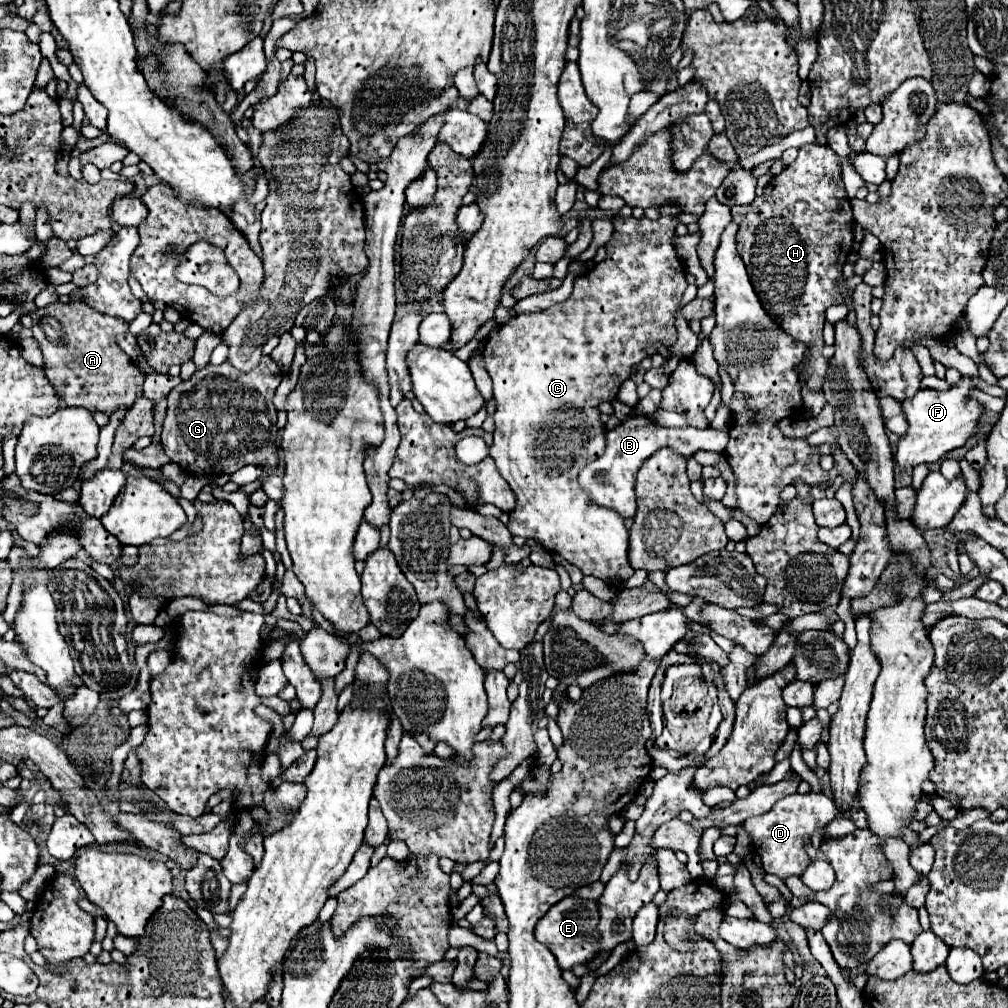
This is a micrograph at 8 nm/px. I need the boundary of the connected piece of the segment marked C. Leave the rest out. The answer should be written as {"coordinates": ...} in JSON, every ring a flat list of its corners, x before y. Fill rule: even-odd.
{"coordinates":[[665,202,665,206,659,208,659,218,657,220,649,220,649,218,623,218,619,214,615,214,611,218,613,222,613,234,609,238,609,242,605,244,607,248,607,258,603,262,599,262,593,270,589,270,587,274,581,274,575,278,573,282,573,292,571,296,561,302,561,304,553,304,551,308,543,310,543,312,535,312,535,314,521,314,521,316,515,316,511,322,507,322,505,326,501,326,495,334,491,334,489,342,485,344,485,350,483,350,483,362,485,362,485,370,487,374,491,376,493,380,493,394,495,394,495,400,497,400,497,412,495,412,495,442,489,450,491,458,495,460,501,476,507,480,507,484,511,486,517,502,515,502,515,508,513,512,509,514,509,532,513,536,523,536,523,538,531,538,531,540,537,540,545,550,549,552,555,552,559,556,563,556,569,564,577,566,585,576,595,576,595,578,601,578,601,580,607,580,607,582,619,582,619,580,627,580,633,576,633,568,629,566,629,560,627,560,627,546,629,546,629,532,625,530,623,526,623,520,617,512,605,508,605,506,597,506,595,502,589,502,589,494,585,494,585,490,581,490,579,482,577,482,577,474,593,460,593,458,599,458,601,456,601,450,605,450,605,426,603,422,599,420,599,404,601,402,613,402,615,396,617,396,617,390,619,386,631,376,631,366,639,364,643,358,647,358,645,354,645,348,655,344,655,342,661,342,665,348,671,348,677,340,677,330,675,330,675,310,681,302,681,296,687,288,687,280,685,280,685,268,675,252,675,246,673,246,673,238,675,238,675,228,679,224,677,216,681,214,681,210,677,210,677,206,673,206,673,202]]}

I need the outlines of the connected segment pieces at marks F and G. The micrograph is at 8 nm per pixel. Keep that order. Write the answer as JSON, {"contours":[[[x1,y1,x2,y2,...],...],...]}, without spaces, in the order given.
{"contours":[[[961,376,957,384,951,384,949,390,937,392,921,388,917,396,903,402,903,412,907,414,909,430,905,436,899,438,895,460,899,466,917,466,917,464,931,464,941,460,947,452,965,446,965,442,979,432,977,424,983,414,983,404,971,398,971,390,977,386,969,376]],[[271,358,261,360,261,364,247,374,237,372,229,362,221,366,209,364,197,370,191,380,181,382,169,394,161,432,165,454,187,474,205,474,209,478,233,474,247,464,275,468,279,460,275,444,279,430,273,394,281,378,283,372]]]}

